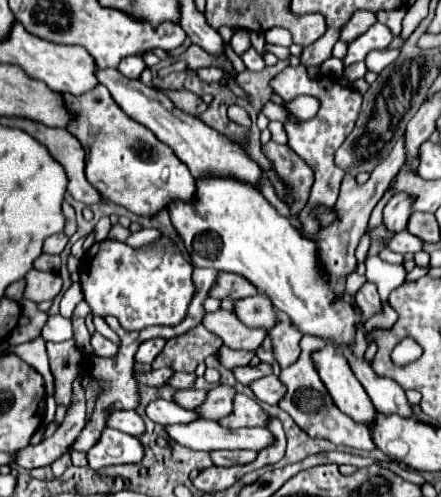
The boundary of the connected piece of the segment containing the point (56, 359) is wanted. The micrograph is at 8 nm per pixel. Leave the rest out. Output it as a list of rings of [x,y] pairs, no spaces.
[[[73,339],[63,343],[47,343],[47,355],[51,363],[51,371],[55,377],[55,403],[65,409],[71,407],[73,401],[73,381],[87,371],[91,365],[89,359],[83,361],[81,367],[81,351]]]

